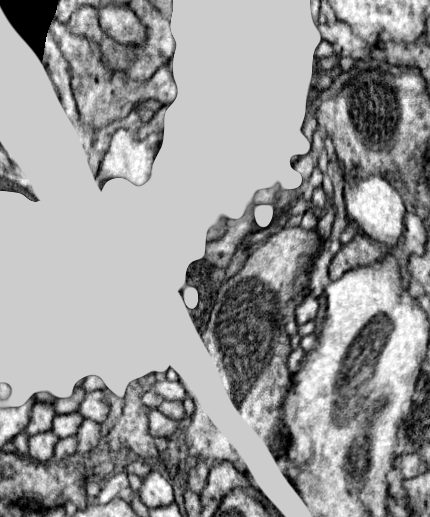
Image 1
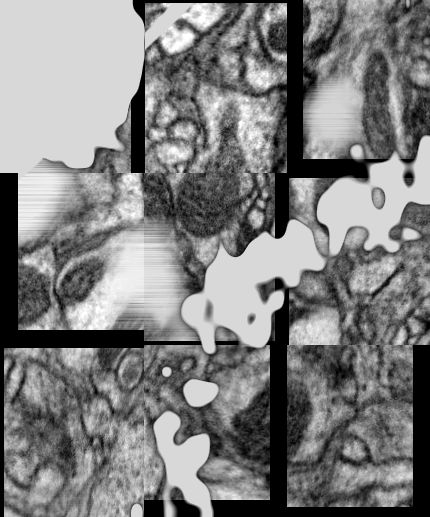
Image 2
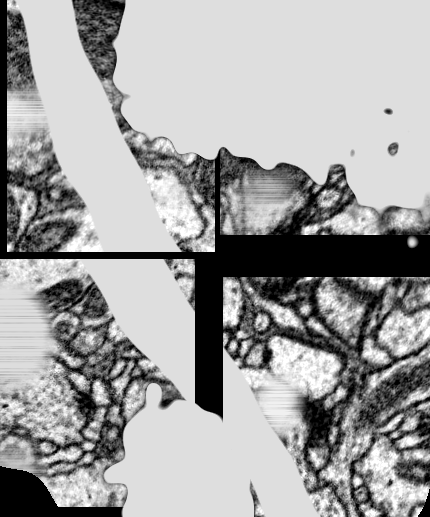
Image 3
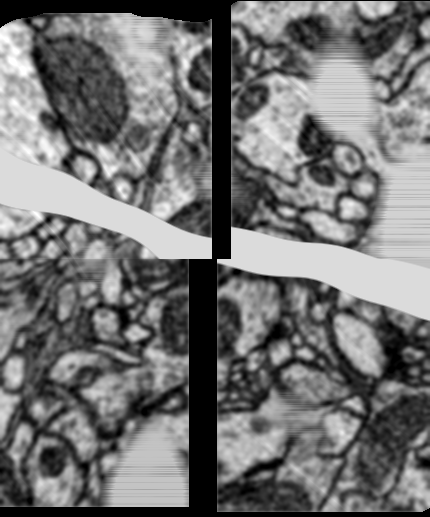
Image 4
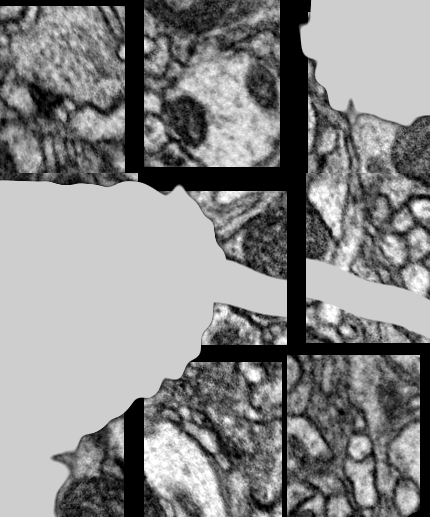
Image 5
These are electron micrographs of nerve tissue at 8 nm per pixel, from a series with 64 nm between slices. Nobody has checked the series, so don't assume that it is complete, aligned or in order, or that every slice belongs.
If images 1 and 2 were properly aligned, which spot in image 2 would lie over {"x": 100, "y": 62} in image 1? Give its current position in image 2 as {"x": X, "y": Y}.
{"x": 40, "y": 432}

